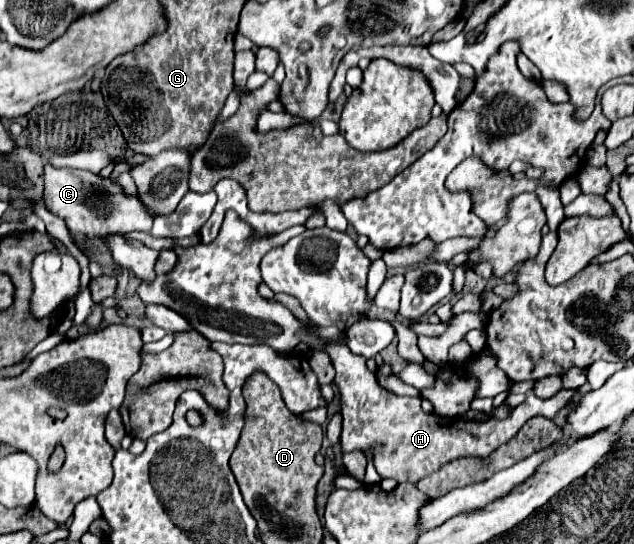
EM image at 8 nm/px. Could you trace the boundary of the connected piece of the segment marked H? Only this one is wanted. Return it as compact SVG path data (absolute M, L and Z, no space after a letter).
M316 327L316 331L314 331L314 337L324 341L322 351L330 357L330 361L334 361L334 369L336 369L334 387L340 393L340 415L342 415L342 439L340 439L340 445L342 445L344 453L350 453L350 451L366 453L366 449L370 449L370 447L378 449L378 451L372 451L370 461L374 463L374 467L376 467L376 471L378 471L378 475L382 479L390 477L390 479L396 479L398 483L416 483L416 481L424 479L426 475L438 471L448 461L454 461L454 459L460 459L460 457L470 457L470 455L488 457L494 449L498 449L500 445L510 441L528 419L532 419L536 415L552 419L562 407L568 405L568 401L574 395L574 391L570 391L570 389L562 389L562 391L558 391L554 397L550 397L546 401L538 399L536 395L528 395L504 419L492 417L488 421L464 421L464 419L444 419L444 417L438 417L438 415L426 415L422 411L422 407L420 407L418 397L398 397L398 395L386 391L384 387L380 387L376 377L374 377L374 373L368 371L366 359L360 357L360 355L350 353L346 343L340 339L340 335L342 333L336 327Z

